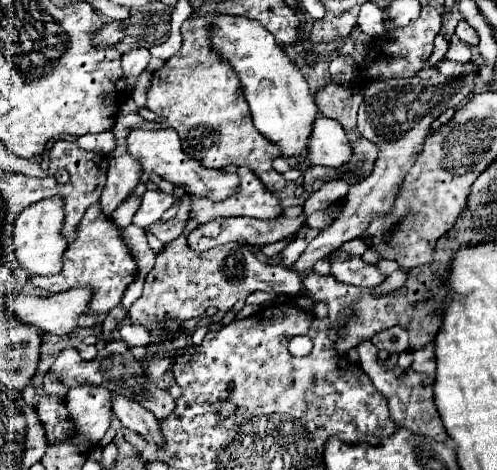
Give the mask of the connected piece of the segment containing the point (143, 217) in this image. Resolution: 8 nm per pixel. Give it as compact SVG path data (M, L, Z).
M145 191L143 199L141 199L141 205L137 209L137 213L133 215L133 225L145 229L149 225L153 225L155 221L161 219L161 215L171 207L171 203L175 201L173 195L167 195L163 191Z

